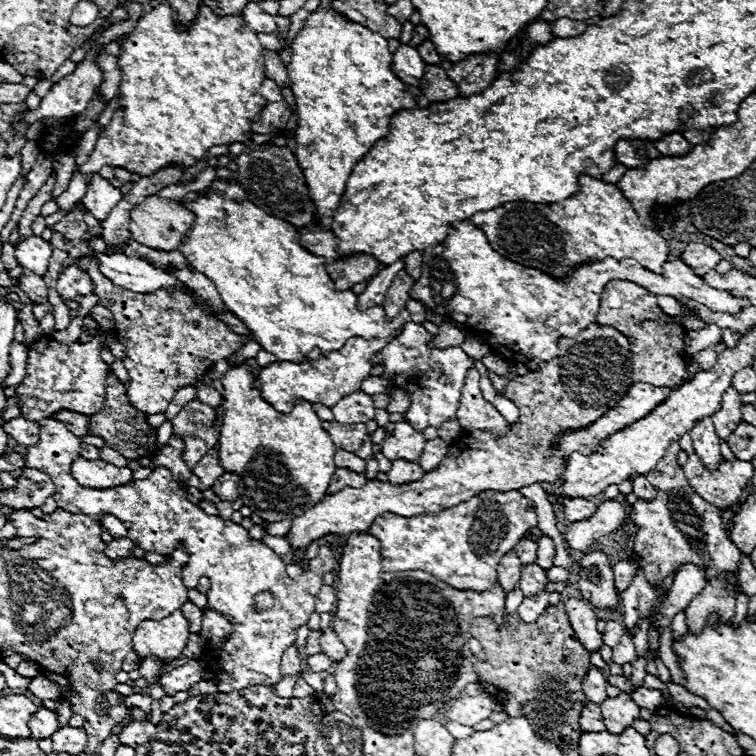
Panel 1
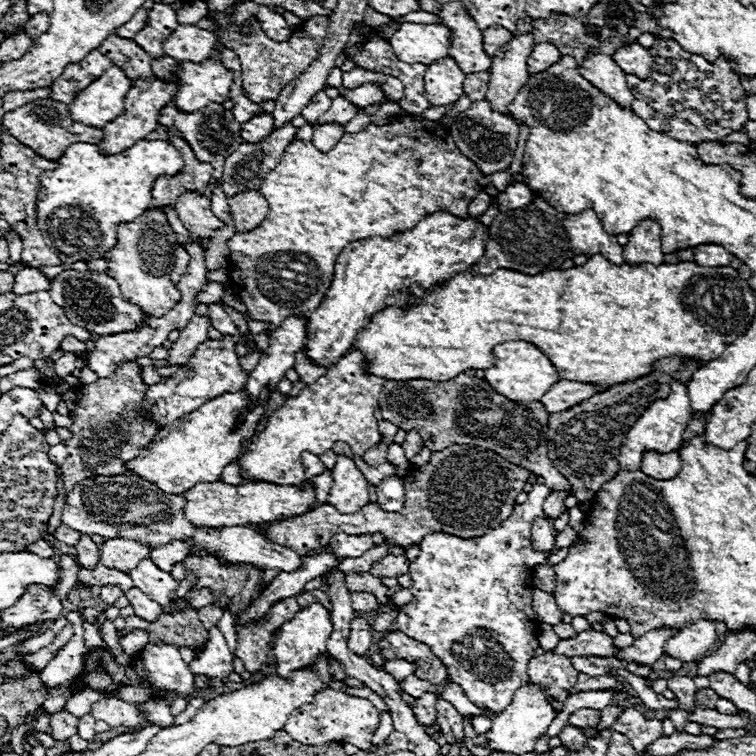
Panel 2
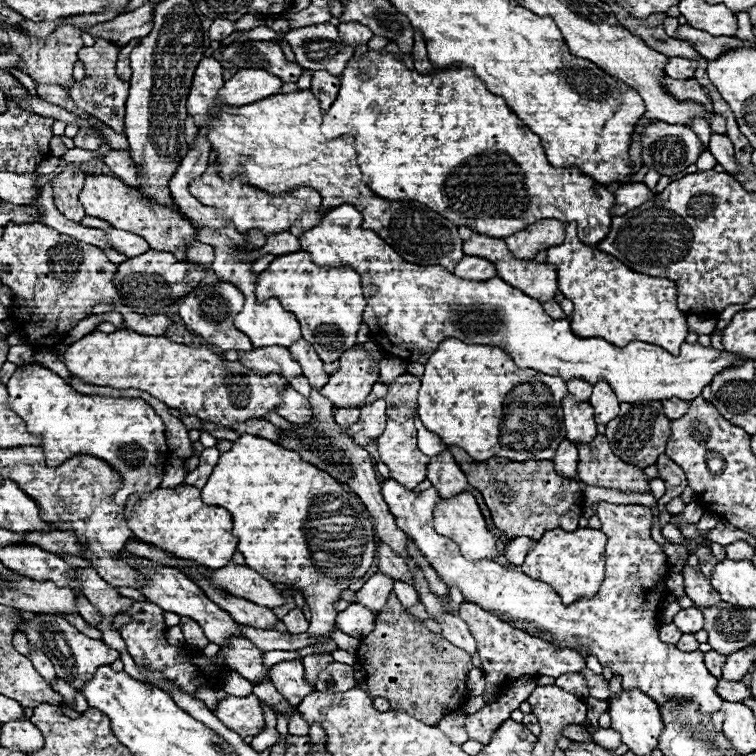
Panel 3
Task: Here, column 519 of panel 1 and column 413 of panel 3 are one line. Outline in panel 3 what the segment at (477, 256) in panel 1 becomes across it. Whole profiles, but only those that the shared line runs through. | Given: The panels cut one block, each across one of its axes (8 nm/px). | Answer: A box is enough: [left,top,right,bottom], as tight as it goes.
[300,204,746,402]

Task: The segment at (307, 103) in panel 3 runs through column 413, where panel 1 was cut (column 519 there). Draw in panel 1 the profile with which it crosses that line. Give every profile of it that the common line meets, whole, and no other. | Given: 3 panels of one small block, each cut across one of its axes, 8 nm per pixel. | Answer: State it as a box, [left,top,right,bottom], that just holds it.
[470,176,668,278]

